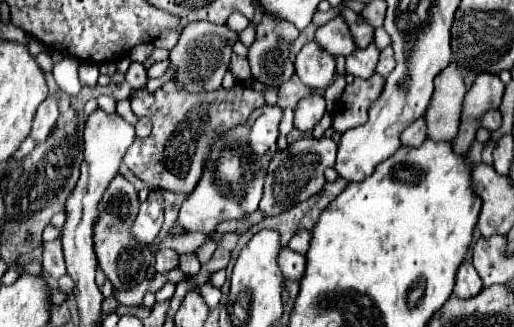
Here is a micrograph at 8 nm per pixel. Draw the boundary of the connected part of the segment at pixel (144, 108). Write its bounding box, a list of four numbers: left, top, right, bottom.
[125,81,265,195]

